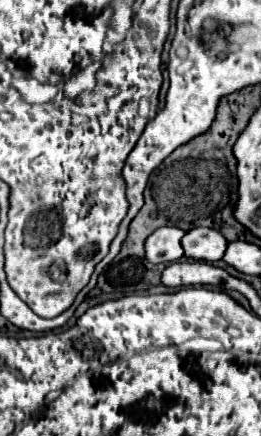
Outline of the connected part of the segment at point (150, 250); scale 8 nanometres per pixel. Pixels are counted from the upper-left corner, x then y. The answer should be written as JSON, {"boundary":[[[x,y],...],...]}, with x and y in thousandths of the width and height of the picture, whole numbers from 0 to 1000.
{"boundary":[[[682,521],[598,525],[552,557],[552,589],[575,603],[667,603],[697,594],[697,548],[705,530]]]}

